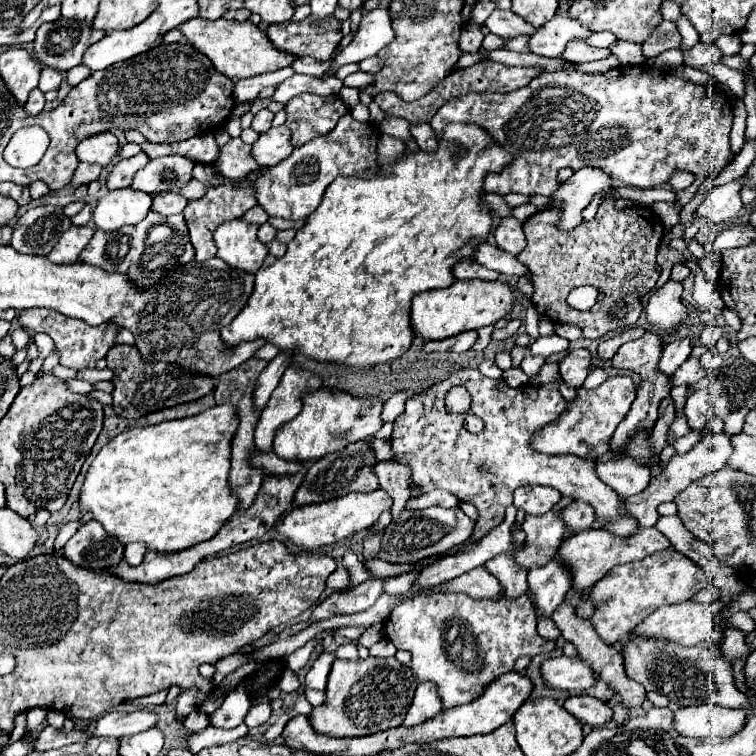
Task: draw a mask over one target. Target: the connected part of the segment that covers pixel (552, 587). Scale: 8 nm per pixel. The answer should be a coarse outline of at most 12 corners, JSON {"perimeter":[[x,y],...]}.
{"perimeter":[[554,558],[528,574],[536,618],[550,618],[570,590]]}

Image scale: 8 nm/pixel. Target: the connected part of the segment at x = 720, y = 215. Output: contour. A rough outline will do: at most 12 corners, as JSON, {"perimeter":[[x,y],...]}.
{"perimeter":[[740,184],[714,186],[696,214],[720,224],[740,212]]}

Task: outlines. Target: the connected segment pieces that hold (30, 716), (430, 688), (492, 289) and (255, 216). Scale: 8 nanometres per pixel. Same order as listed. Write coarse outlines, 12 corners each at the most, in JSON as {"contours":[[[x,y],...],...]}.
{"contours":[[[46,710],[26,712],[26,732],[36,734],[46,722]],[[418,684],[404,726],[416,726],[442,710],[438,688]],[[454,280],[412,298],[412,332],[442,340],[496,324],[502,282]],[[254,206],[242,216],[244,222],[264,224],[268,220],[260,206]]]}

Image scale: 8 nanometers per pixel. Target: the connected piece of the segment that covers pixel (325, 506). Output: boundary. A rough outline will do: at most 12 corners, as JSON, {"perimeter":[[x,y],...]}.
{"perimeter":[[382,488],[292,508],[274,526],[304,552],[370,528]]}

